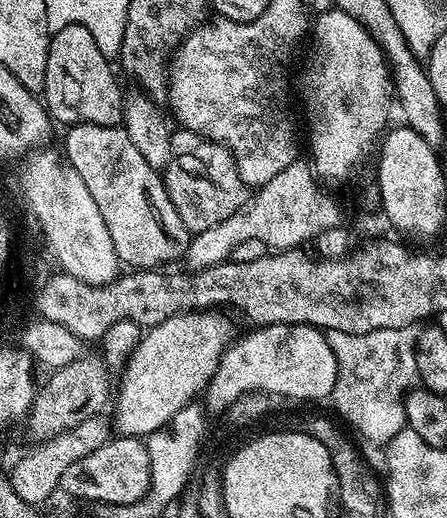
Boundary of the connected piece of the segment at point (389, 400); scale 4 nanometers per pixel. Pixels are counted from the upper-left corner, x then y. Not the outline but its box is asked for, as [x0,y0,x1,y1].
[326,326,418,446]

